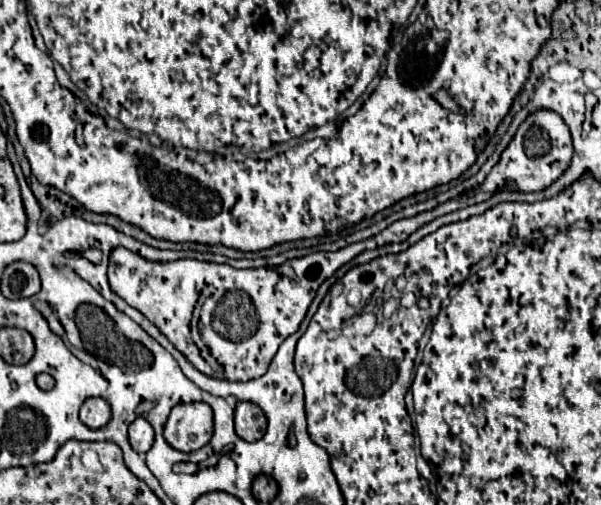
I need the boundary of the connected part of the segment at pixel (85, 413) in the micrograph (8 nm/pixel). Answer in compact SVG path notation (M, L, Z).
M88 398L80 408L80 420L88 428L102 428L110 420L110 404L102 398Z

